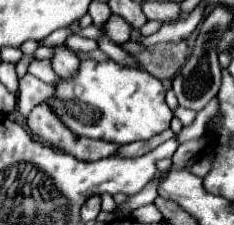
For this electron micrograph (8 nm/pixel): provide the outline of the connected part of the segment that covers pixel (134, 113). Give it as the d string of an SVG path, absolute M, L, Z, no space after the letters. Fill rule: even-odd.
M83 60L77 72L77 79L73 79L73 83L61 79L55 97L51 97L47 103L61 117L61 121L77 135L97 133L85 137L125 145L133 141L151 139L153 135L169 129L173 113L165 103L165 93L167 87L163 86L161 79L155 79L141 69L123 67L115 61L97 63Z

